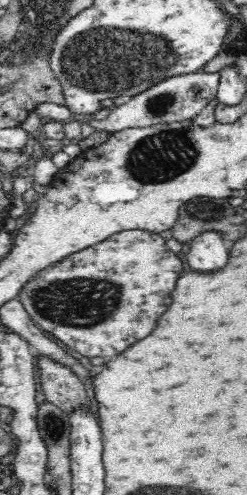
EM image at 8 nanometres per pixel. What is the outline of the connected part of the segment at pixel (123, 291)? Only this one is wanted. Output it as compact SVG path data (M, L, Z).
M121 231L116 232L102 240L101 242L90 246L89 248L84 248L83 250L77 251L69 256L65 256L65 259L57 262L55 265L49 265L48 268L45 268L41 273L38 273L37 277L34 277L26 286L21 290L19 299L22 302L25 310L28 312L28 315L32 318L32 322L40 327L42 330L47 331L55 338L58 338L71 348L75 352L79 352L87 358L95 358L95 356L117 356L121 354L125 348L129 348L131 344L135 344L137 340L143 340L145 336L149 336L149 332L155 328L155 322L157 318L167 310L165 304L165 298L173 292L177 280L183 274L183 262L177 257L177 253L171 251L167 244L165 243L166 239L161 237L155 232L149 231Z

